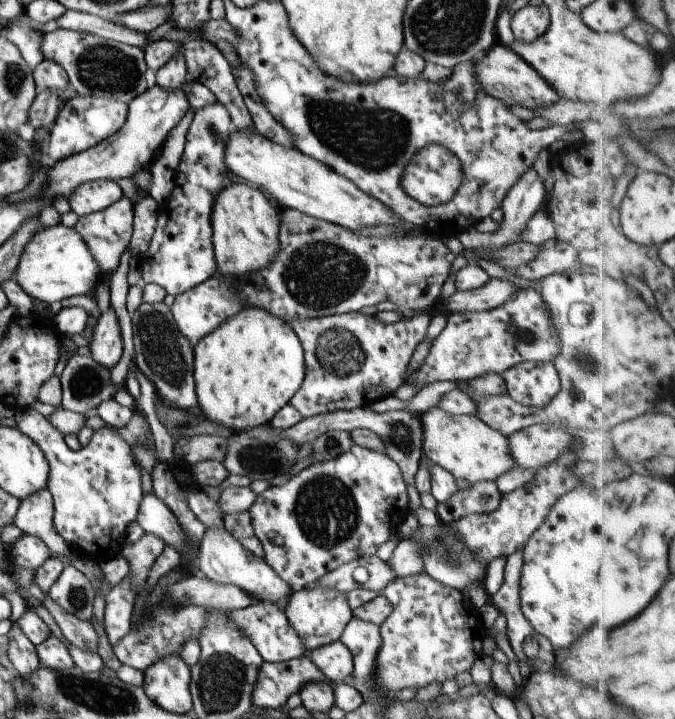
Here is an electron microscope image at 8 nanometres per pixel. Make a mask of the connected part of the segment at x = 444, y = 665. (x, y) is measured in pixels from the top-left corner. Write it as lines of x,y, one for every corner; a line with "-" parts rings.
421,573
398,577
382,594
392,606
392,613
379,626
382,643
375,681
383,691
398,692
406,687
418,690
435,682
443,685
459,672
470,671
476,659
484,654
482,642
488,636
488,628
465,593

